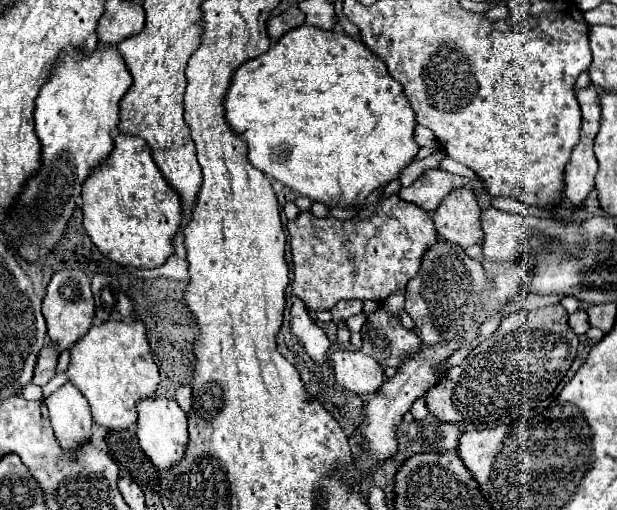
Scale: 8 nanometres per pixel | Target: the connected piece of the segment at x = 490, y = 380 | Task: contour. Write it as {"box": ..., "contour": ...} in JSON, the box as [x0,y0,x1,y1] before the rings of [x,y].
{"box":[424,306,578,428],"contour":[[[544,306],[544,308],[538,308],[538,310],[520,310],[520,312],[514,312],[514,314],[506,316],[506,318],[500,322],[498,330],[496,330],[490,338],[486,338],[480,346],[476,346],[476,348],[464,358],[464,362],[462,362],[460,366],[450,368],[450,370],[440,378],[440,382],[438,382],[434,388],[430,388],[430,390],[426,392],[426,396],[424,396],[424,398],[426,398],[426,406],[428,406],[428,410],[430,410],[440,422],[466,422],[466,424],[474,424],[474,426],[478,426],[478,424],[488,424],[488,428],[494,428],[496,424],[510,424],[510,422],[514,422],[514,420],[518,420],[518,418],[522,418],[522,416],[528,416],[530,410],[538,408],[546,398],[550,398],[550,396],[554,394],[556,386],[560,384],[560,380],[564,378],[564,374],[566,374],[568,368],[572,366],[572,360],[574,360],[574,356],[576,356],[576,350],[578,350],[578,336],[568,328],[568,314],[566,314],[566,310],[564,310],[562,306]]]}

